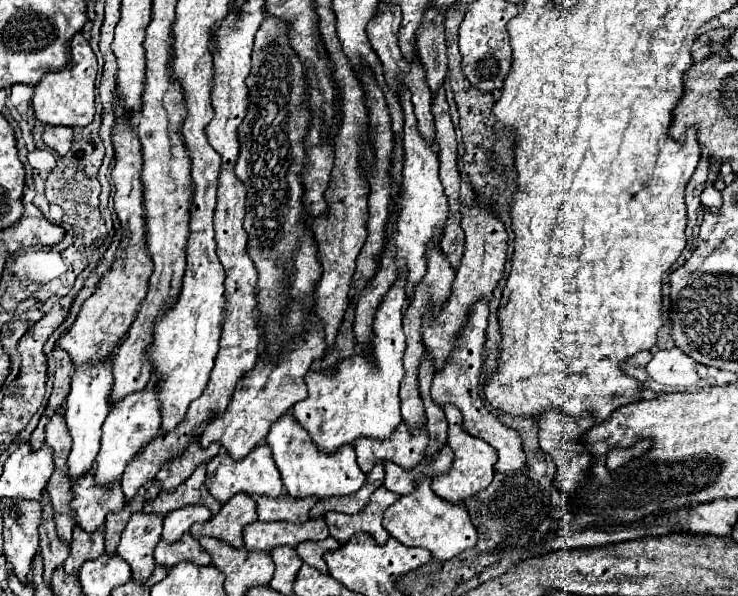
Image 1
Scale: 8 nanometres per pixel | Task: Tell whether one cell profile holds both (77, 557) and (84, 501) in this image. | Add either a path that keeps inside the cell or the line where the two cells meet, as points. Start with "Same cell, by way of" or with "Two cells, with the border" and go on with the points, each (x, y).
Two cells, with the border (76, 524), (80, 525), (81, 529), (84, 529), (89, 533), (92, 533), (95, 529), (98, 529), (99, 527), (101, 527), (101, 525), (104, 525)

